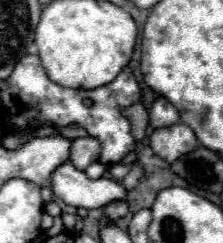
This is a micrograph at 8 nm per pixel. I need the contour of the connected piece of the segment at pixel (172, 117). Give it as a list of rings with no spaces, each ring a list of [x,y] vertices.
[[[159,97],[151,107],[149,123],[153,129],[161,129],[165,125],[175,125],[175,123],[179,123],[179,113],[165,97]]]

